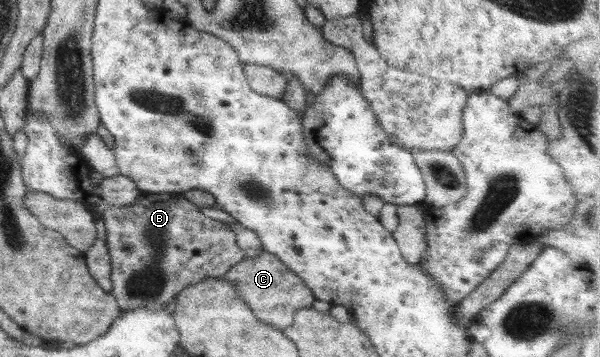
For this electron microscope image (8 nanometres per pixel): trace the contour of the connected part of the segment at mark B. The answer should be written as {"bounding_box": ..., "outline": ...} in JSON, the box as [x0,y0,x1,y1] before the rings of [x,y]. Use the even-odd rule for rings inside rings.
{"bounding_box":[101,192,246,310],"outline":[[[141,192],[132,206],[110,209],[101,216],[111,259],[111,294],[122,310],[138,307],[161,310],[164,306],[174,308],[176,296],[185,287],[205,277],[221,277],[246,257],[245,250],[238,247],[236,231],[232,226],[206,217],[180,192]]]}

